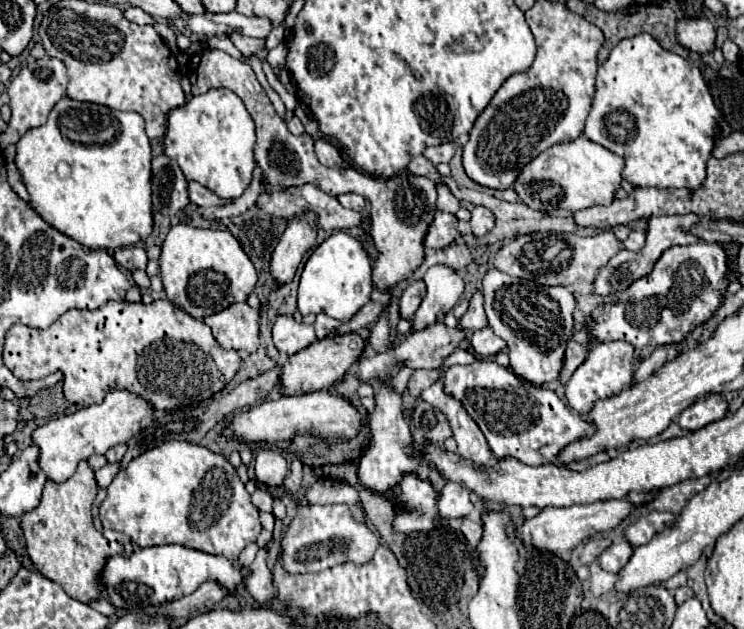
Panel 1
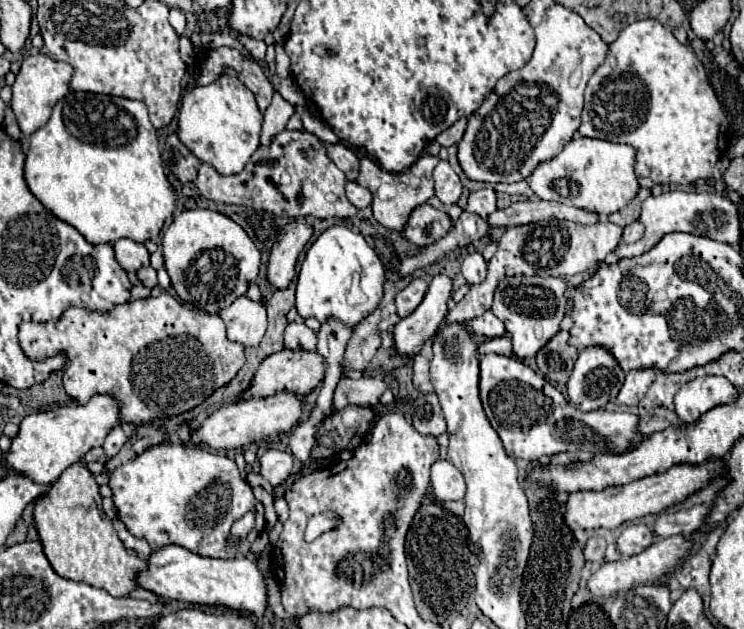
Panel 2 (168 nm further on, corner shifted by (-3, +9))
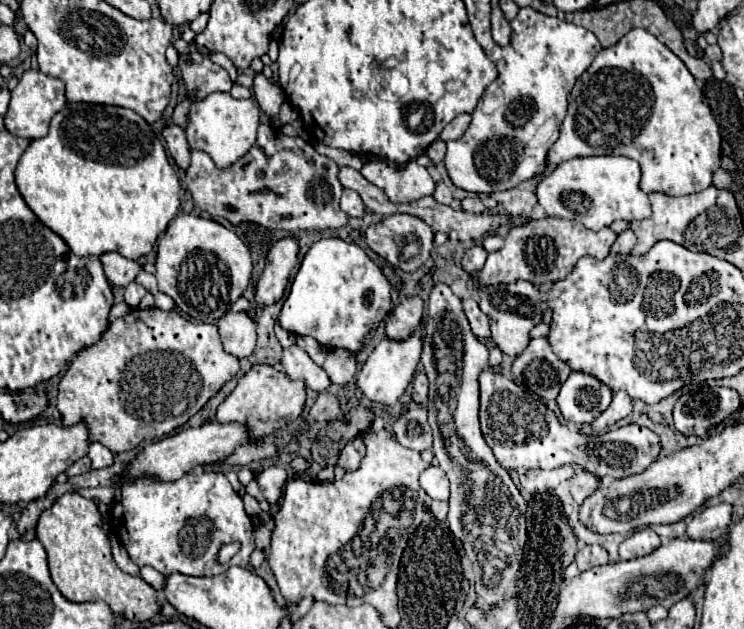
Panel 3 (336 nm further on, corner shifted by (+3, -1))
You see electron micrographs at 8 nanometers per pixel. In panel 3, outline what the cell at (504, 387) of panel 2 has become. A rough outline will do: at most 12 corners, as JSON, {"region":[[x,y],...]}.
{"region":[[492,368],[480,424],[506,470],[578,464],[646,470],[658,436],[628,424],[596,436],[560,422]]}

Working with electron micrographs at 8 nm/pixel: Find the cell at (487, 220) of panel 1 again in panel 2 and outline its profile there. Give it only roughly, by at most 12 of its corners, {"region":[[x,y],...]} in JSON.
{"region":[[492,188],[470,192],[466,210],[486,218],[496,210]]}

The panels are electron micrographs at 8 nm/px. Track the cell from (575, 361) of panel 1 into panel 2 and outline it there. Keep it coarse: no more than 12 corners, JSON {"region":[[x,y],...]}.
{"region":[[558,332],[536,354],[548,382],[566,384],[578,352]]}

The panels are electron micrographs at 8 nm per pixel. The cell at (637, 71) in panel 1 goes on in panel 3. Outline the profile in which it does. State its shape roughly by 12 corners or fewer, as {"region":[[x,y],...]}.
{"region":[[648,30],[604,48],[568,96],[546,172],[614,154],[642,192],[686,196],[720,128]]}

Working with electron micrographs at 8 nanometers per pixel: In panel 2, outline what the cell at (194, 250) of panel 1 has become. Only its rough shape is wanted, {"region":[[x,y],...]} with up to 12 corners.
{"region":[[184,210],[162,236],[176,294],[218,314],[258,276],[228,216]]}

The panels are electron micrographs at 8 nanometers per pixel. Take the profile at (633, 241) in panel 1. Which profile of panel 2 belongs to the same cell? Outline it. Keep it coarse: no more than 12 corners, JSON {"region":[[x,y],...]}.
{"region":[[632,222],[624,228],[622,240],[640,240],[644,234],[642,222]]}

